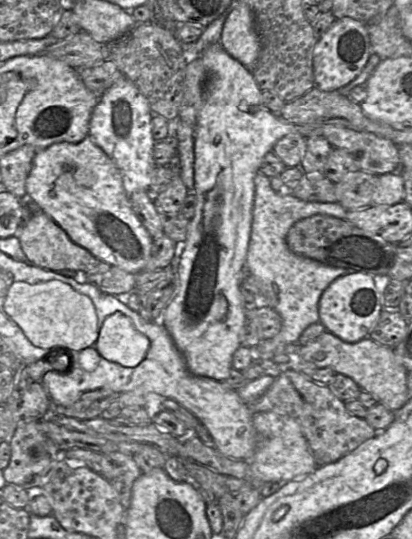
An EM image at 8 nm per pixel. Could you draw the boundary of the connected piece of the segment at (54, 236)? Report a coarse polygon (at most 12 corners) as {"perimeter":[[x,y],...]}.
{"perimeter":[[44,212],[19,241],[29,262],[88,282],[112,267],[74,243]]}

